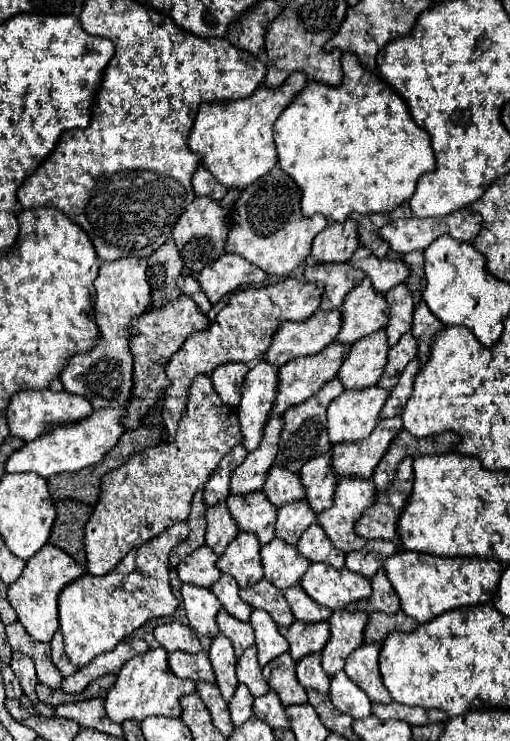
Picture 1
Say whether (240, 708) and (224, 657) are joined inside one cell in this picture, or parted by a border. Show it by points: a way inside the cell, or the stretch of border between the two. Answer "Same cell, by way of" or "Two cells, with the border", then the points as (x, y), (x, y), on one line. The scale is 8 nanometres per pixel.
Two cells, with the border (228, 702), (231, 702), (231, 699), (233, 699), (235, 691), (237, 690), (239, 684)

